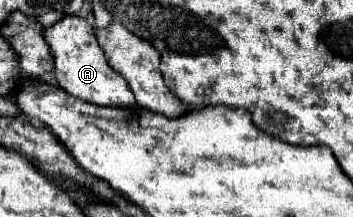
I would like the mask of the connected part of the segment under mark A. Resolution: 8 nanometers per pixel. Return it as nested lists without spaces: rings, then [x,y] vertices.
[[[67,16],[43,30],[47,46],[55,60],[57,84],[71,96],[97,106],[137,106],[127,82],[109,68],[103,50],[95,40],[93,26],[79,16]]]

